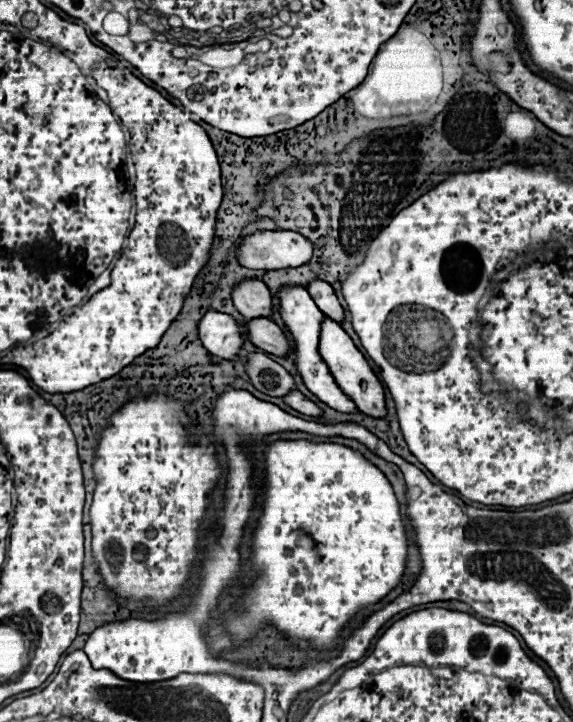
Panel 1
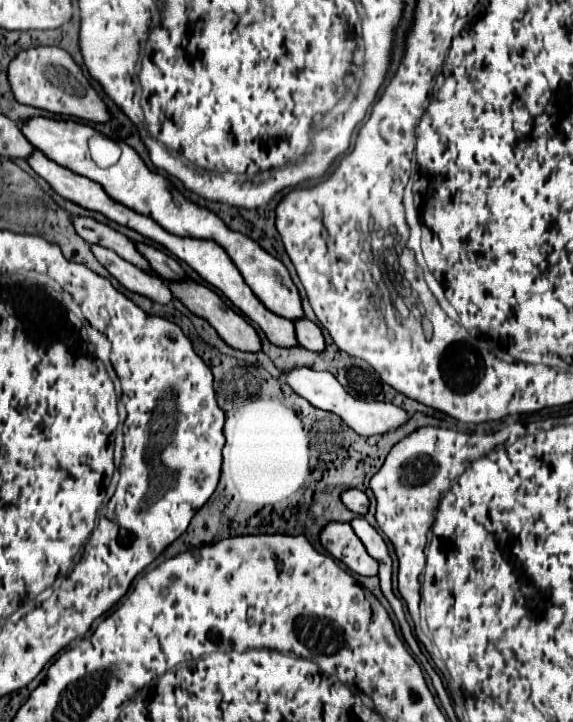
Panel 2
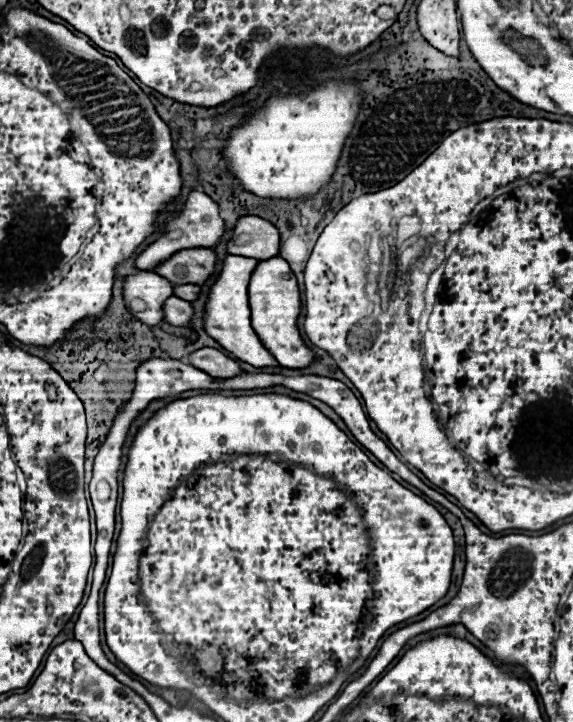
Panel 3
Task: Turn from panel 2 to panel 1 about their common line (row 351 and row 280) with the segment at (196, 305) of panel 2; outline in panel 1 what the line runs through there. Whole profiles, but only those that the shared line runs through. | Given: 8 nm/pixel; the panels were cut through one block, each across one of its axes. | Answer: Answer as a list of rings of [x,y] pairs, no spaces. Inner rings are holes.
[[[256,278],[242,280],[232,288],[232,302],[244,318],[270,318],[272,314],[272,296],[264,282]]]

